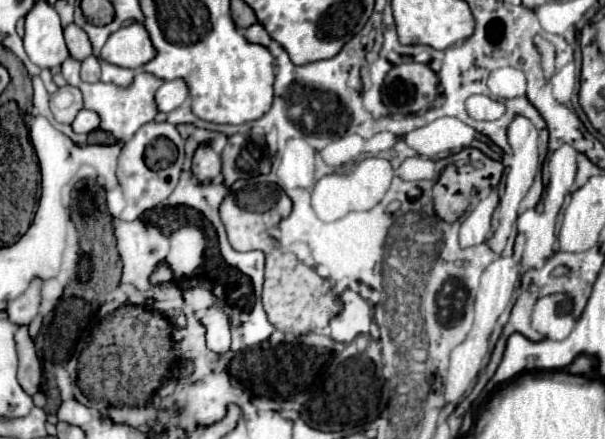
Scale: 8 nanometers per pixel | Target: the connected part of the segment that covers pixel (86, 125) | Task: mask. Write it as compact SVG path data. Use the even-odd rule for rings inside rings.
M81 109L79 115L77 115L75 121L73 121L75 133L91 133L91 131L95 131L97 127L99 127L99 117L97 117L97 113L93 113L93 111L89 111L89 109Z

